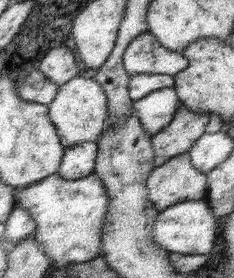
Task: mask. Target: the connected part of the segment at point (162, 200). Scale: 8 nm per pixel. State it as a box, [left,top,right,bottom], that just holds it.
[147,154,208,212]

